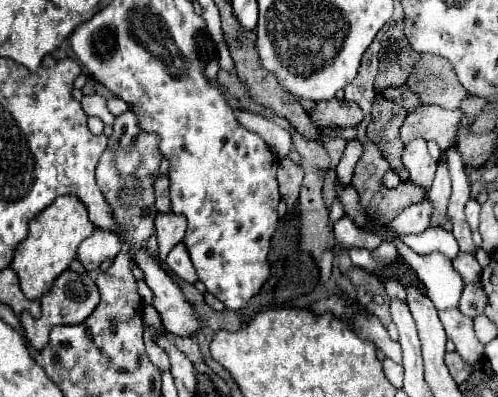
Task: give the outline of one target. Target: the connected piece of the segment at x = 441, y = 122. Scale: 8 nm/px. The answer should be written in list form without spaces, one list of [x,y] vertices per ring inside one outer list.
[[[419,105],[415,111],[411,111],[407,115],[407,119],[405,119],[403,127],[401,127],[401,139],[403,139],[403,143],[409,143],[415,137],[423,137],[425,141],[435,139],[439,143],[441,151],[445,151],[455,143],[461,119],[463,119],[461,109],[443,109],[439,105]]]

